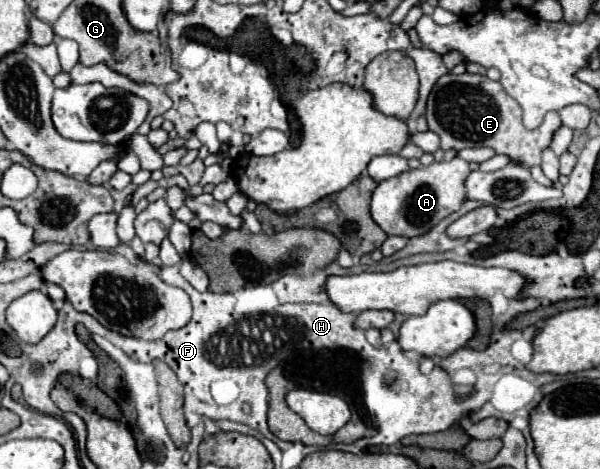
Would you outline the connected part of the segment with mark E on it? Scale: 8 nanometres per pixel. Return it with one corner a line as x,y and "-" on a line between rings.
446,73
436,81
428,97
426,121
430,131
440,135
444,151
448,149
460,151
466,147
486,145
492,147
496,153
506,153
512,161
520,161
524,167
540,165
542,151
550,147
556,129
562,125
560,115
556,111
550,111
538,129
528,131
524,127
522,107
502,89
502,85
484,75
472,75
472,73
464,75

